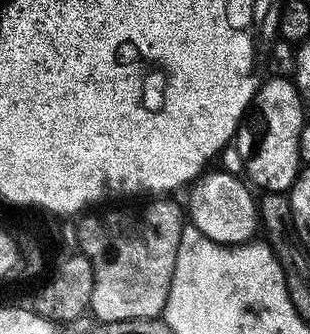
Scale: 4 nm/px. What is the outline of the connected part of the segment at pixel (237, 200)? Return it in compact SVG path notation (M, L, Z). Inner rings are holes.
M222 171L213 172L206 172L192 182L188 190L188 220L199 231L203 231L207 239L220 245L243 245L254 240L259 233L259 214L255 197L249 194L250 186L240 176Z

